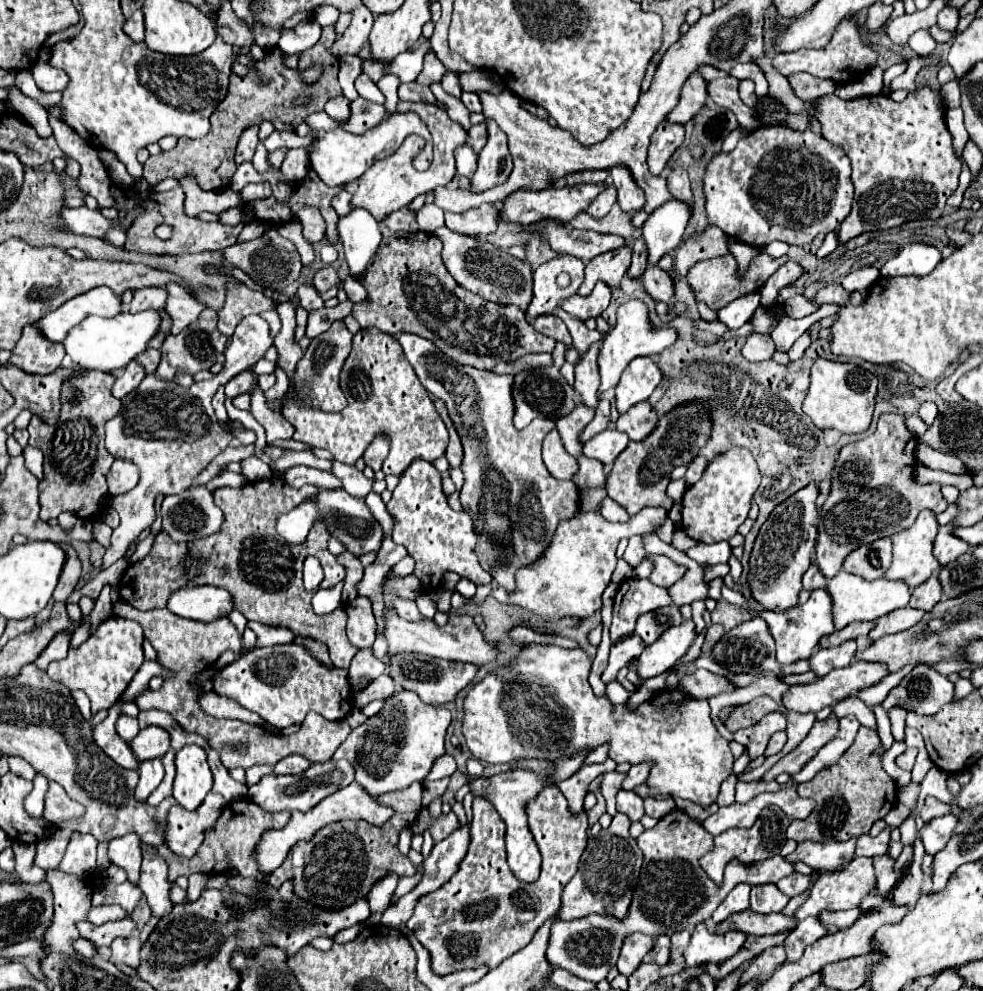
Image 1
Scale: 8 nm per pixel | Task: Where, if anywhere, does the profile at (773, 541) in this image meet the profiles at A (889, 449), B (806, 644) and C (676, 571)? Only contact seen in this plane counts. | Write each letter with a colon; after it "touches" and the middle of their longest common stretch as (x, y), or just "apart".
A: touches (816, 534)
B: touches (779, 609)
C: apart

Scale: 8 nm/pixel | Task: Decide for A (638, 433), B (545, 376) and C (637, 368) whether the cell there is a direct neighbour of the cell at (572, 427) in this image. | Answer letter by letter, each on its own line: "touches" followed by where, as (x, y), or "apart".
A: apart
B: touches (568, 413)
C: apart

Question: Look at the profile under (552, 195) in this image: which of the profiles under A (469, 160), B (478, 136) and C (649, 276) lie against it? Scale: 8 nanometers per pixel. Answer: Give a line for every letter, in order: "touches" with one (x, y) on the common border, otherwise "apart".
A: apart
B: apart
C: apart

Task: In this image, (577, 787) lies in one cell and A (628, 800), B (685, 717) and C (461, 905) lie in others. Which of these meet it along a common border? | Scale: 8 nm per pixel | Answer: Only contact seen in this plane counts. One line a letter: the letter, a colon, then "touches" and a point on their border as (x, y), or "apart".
A: apart
B: touches (613, 760)
C: touches (567, 800)

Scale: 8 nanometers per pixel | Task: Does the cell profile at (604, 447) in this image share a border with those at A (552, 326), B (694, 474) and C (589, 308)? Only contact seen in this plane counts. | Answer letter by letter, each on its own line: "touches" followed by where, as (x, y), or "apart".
A: apart
B: apart
C: apart

